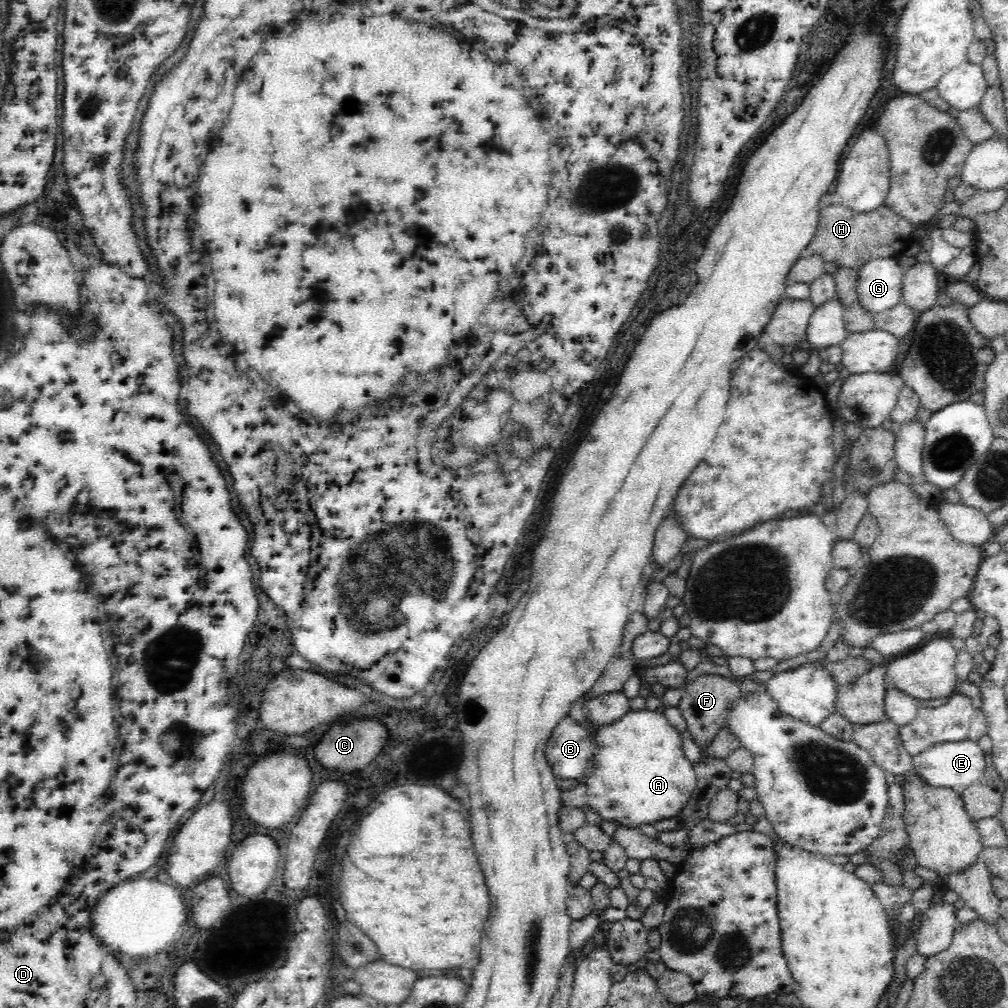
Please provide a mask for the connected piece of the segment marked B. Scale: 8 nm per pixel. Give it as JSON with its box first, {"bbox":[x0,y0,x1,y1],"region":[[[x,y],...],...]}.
{"bbox":[545,715,594,779],"region":[[[566,715],[554,727],[545,746],[545,757],[558,779],[576,779],[592,760],[594,747],[588,729]]]}

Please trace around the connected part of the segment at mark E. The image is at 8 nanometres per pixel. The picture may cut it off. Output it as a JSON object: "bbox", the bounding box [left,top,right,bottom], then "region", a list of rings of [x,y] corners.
{"bbox":[913,738,985,795],"region":[[[968,738],[952,742],[933,744],[913,756],[913,772],[918,773],[926,783],[935,787],[946,787],[956,791],[959,795],[971,784],[978,782],[985,770],[985,753],[977,741]]]}

